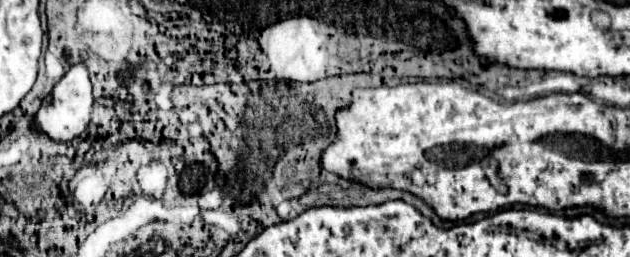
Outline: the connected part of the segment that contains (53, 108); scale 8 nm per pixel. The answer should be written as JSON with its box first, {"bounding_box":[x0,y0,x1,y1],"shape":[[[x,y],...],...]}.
{"bounding_box":[33,63,93,141],"shape":[[[77,63],[73,65],[65,77],[53,87],[53,91],[43,99],[39,111],[33,117],[35,127],[47,135],[51,141],[71,141],[75,137],[79,137],[87,125],[89,125],[89,113],[91,113],[91,105],[93,105],[93,95],[91,95],[91,81],[89,81],[89,73],[85,69],[85,65]]]}

